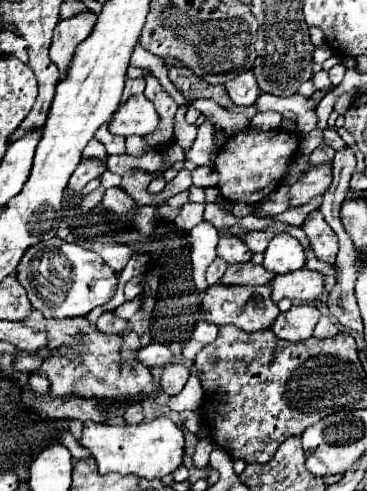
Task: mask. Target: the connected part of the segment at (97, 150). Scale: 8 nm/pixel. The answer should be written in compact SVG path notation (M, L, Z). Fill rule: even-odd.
M92 139L88 145L86 145L86 149L84 149L84 157L98 157L98 159L102 159L102 161L106 161L106 149L104 149L104 145L98 141L98 139Z

